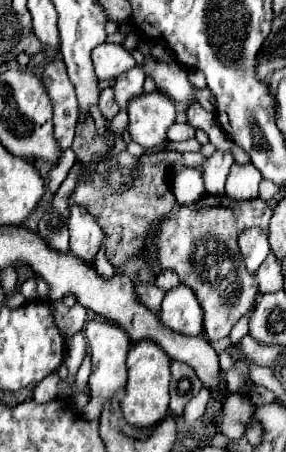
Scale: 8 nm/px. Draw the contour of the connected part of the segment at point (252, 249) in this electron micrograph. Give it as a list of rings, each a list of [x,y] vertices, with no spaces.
[[[247,228],[239,234],[237,238],[237,244],[239,244],[239,250],[243,254],[243,260],[245,260],[245,266],[247,270],[253,274],[261,262],[265,260],[265,256],[269,254],[269,242],[267,242],[267,234],[265,230],[261,228]]]

